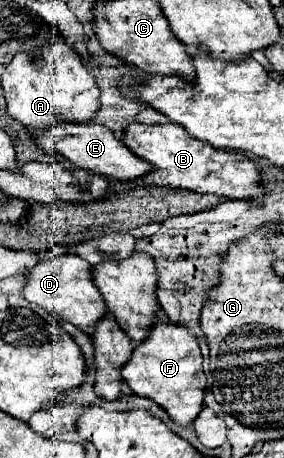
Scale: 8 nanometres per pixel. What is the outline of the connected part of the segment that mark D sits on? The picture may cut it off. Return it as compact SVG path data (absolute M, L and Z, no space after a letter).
M63 254L53 260L41 260L27 274L27 286L23 290L23 296L29 302L43 306L45 310L59 314L63 320L71 322L79 330L91 334L97 320L101 320L101 316L107 314L105 300L99 294L99 288L93 284L91 272L93 272L93 266L77 254Z

